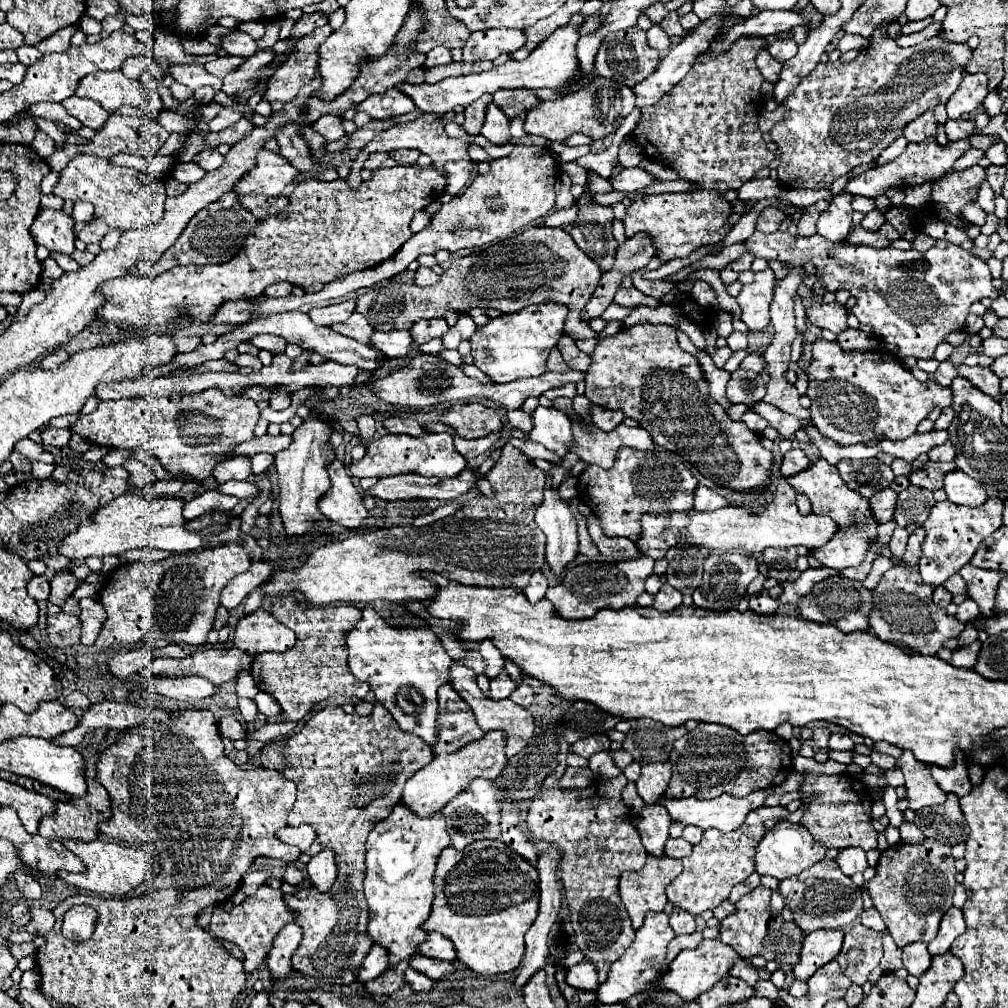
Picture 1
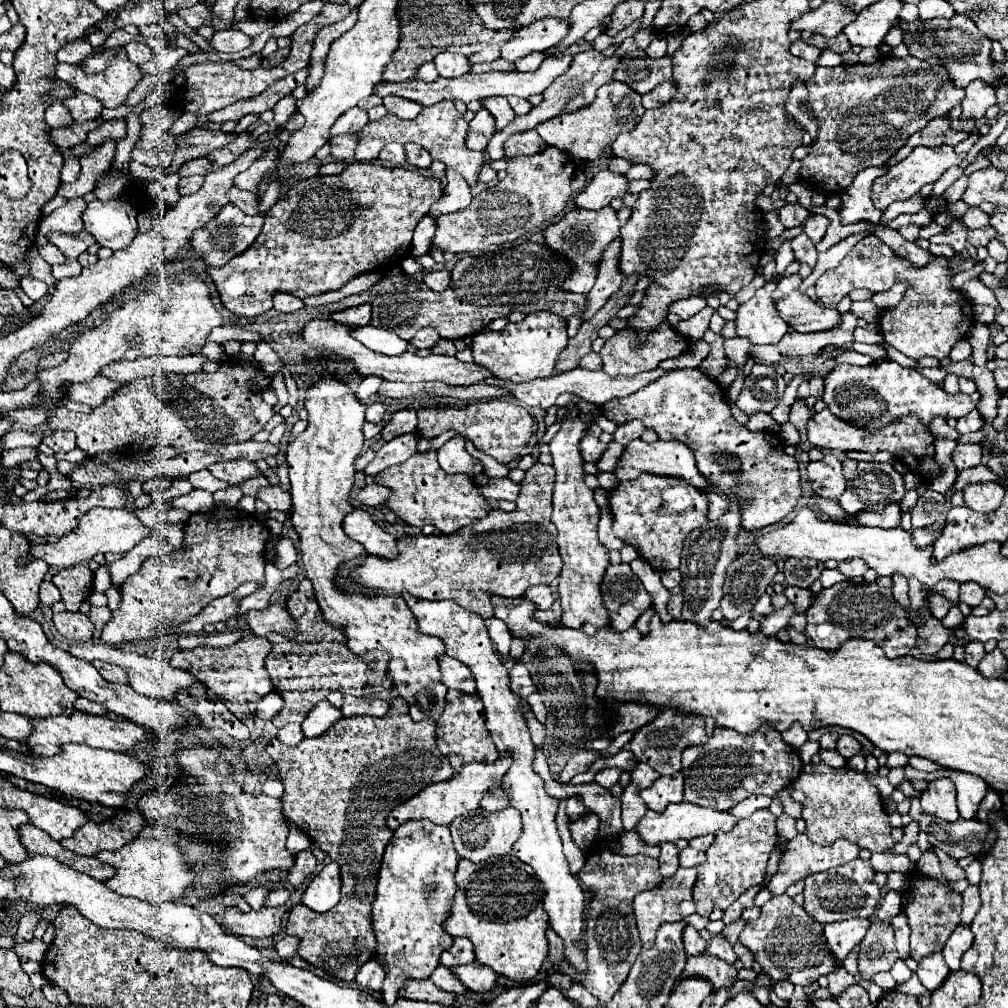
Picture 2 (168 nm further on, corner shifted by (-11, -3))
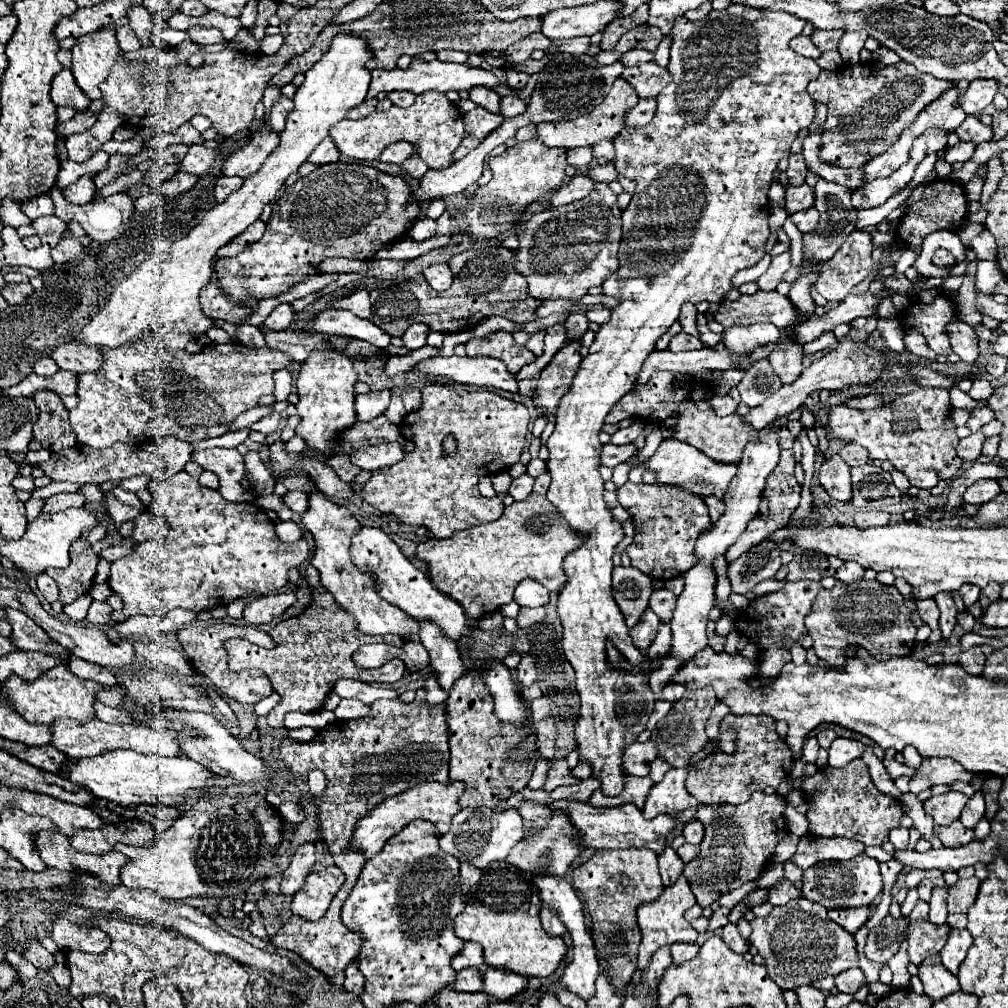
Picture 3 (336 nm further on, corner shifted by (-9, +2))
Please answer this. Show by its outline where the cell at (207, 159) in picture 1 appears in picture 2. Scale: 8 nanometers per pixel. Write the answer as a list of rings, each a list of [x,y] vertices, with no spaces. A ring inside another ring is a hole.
[[[198,157],[198,159],[192,159],[188,163],[184,163],[180,167],[180,175],[182,177],[190,177],[190,175],[206,175],[208,171],[214,169],[214,161],[206,159],[206,157]]]

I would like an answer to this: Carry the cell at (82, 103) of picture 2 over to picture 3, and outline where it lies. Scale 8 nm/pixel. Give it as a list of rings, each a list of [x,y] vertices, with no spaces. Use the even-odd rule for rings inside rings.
[[[64,68],[58,76],[54,76],[50,96],[56,106],[68,106],[68,108],[74,108],[76,112],[82,112],[90,106],[88,96],[76,84],[70,68]]]

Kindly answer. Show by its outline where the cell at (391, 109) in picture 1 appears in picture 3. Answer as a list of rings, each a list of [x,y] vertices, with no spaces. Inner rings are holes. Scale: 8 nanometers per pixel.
[[[390,92],[388,98],[392,100],[394,106],[400,106],[400,108],[408,108],[414,104],[414,92]]]

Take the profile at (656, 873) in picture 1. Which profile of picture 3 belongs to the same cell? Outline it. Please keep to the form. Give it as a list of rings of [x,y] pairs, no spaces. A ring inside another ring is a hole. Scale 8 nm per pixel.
[[[680,876],[680,880],[670,886],[670,888],[664,888],[664,892],[660,894],[658,900],[654,900],[652,904],[642,904],[638,908],[638,924],[640,924],[640,930],[642,930],[642,944],[640,944],[640,954],[638,954],[638,970],[644,972],[650,964],[650,956],[660,948],[660,946],[670,946],[674,942],[698,942],[698,932],[690,926],[690,922],[686,922],[684,918],[684,912],[688,908],[692,908],[696,904],[696,898],[686,882],[684,876]]]

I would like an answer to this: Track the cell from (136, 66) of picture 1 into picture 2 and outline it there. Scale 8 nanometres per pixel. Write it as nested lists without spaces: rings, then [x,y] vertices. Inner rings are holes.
[[[130,41],[126,47],[126,53],[128,53],[128,59],[134,63],[134,65],[142,65],[142,63],[148,63],[154,53],[150,51],[150,47],[146,43],[136,43],[136,41]]]

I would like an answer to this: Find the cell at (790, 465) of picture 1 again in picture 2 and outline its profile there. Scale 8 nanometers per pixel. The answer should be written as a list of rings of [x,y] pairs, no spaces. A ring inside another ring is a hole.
[[[826,453],[820,461],[810,461],[806,465],[808,485],[816,495],[840,497],[846,489],[846,479],[842,475],[842,463],[836,455]]]

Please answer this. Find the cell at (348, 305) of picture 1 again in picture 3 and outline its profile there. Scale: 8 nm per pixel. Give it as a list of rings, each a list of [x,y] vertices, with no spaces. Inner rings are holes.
[[[358,288],[358,290],[354,290],[350,296],[344,296],[344,298],[336,300],[332,306],[334,306],[334,308],[350,310],[350,312],[354,312],[354,314],[360,316],[360,318],[370,318],[370,316],[372,316],[370,296],[368,296],[368,290],[364,290],[364,288]]]

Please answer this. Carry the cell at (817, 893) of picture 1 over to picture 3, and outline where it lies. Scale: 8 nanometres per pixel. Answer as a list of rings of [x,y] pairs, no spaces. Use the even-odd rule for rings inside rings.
[[[858,854],[856,858],[838,862],[838,860],[824,860],[808,870],[804,870],[802,876],[802,894],[804,898],[822,904],[824,908],[854,908],[854,906],[868,906],[874,904],[876,896],[882,892],[882,876],[878,860]]]

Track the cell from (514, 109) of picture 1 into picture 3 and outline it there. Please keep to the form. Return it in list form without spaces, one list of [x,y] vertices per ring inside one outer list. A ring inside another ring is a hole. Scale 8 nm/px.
[[[504,96],[500,102],[500,114],[504,118],[514,118],[518,114],[526,112],[526,104],[518,96]]]

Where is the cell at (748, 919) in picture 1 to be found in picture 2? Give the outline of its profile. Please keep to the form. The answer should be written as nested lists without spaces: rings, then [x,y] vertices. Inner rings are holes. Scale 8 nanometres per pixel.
[[[788,895],[772,897],[760,907],[760,917],[748,923],[740,933],[740,943],[754,953],[758,965],[774,981],[788,979],[794,985],[810,985],[820,975],[832,973],[840,963],[834,961],[826,949],[822,925],[816,923],[800,905],[796,905]]]

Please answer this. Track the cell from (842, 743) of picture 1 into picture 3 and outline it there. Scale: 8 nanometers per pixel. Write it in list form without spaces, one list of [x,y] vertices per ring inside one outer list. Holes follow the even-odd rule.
[[[836,738],[832,746],[828,748],[828,766],[832,768],[842,768],[848,762],[856,760],[862,756],[864,744],[858,740],[848,740],[848,738]]]

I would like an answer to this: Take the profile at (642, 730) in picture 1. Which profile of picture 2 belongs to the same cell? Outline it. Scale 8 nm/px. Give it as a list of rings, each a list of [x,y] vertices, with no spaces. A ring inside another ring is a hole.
[[[672,709],[660,711],[656,719],[642,729],[638,729],[630,741],[630,749],[638,763],[646,763],[652,769],[656,769],[660,775],[674,775],[680,771],[680,755],[690,745],[702,745],[706,741],[704,733],[704,721],[700,717],[692,715],[680,715]]]

